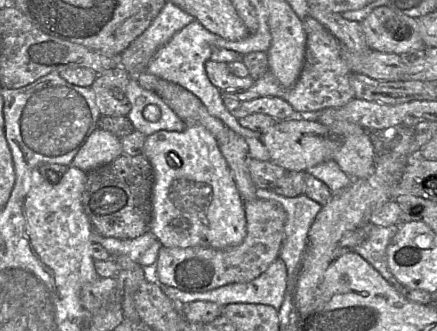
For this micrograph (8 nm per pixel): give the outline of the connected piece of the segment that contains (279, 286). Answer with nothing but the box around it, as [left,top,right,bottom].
[161,258,287,310]

